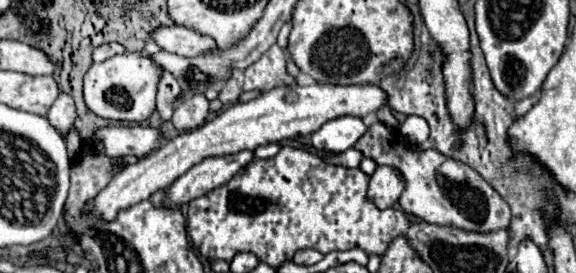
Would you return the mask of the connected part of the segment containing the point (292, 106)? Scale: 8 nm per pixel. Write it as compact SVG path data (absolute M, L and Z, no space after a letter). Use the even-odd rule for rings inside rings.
M300 73L294 85L274 87L248 103L236 103L202 127L166 141L164 147L138 159L138 163L128 165L124 171L114 175L108 187L100 191L100 195L90 201L86 209L104 217L106 221L112 221L120 209L148 199L158 189L168 189L180 175L184 175L190 167L204 161L206 157L238 153L244 149L254 151L260 145L306 137L330 119L342 115L366 117L368 113L376 113L386 103L388 95L378 85L320 85L309 75Z

